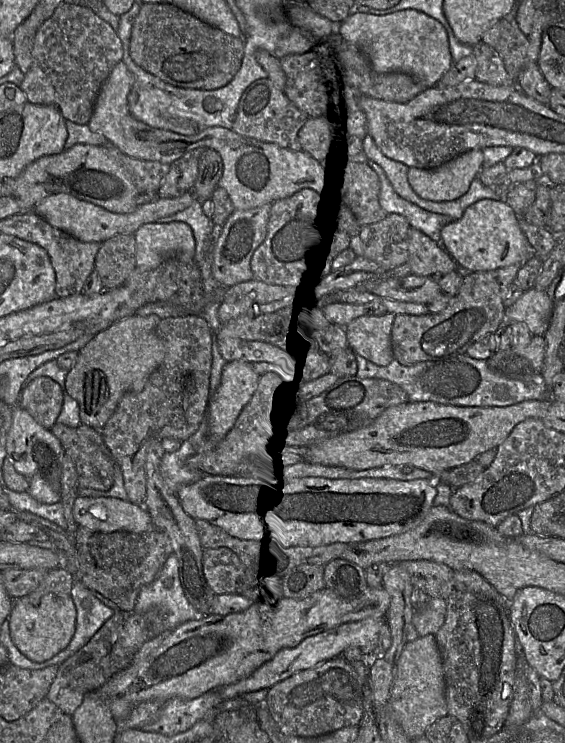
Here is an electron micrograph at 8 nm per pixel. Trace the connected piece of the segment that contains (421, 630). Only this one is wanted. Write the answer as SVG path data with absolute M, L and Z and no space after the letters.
M414 588L412 603L415 607L412 625L418 635L420 637L435 635L445 622L447 601L443 598L429 598Z

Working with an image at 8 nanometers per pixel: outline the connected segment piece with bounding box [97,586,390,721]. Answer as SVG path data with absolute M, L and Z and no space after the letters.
M325 587L304 599L283 596L272 602L253 602L242 612L228 615L206 615L178 625L162 644L140 661L132 661L129 666L114 674L97 691L108 703L115 721L124 721L133 708L147 701L166 701L175 697L195 699L223 686L238 682L249 676L281 649L298 646L305 638L335 628L348 622L366 618L385 618L390 605L390 595L382 588L368 588L359 596L345 599Z

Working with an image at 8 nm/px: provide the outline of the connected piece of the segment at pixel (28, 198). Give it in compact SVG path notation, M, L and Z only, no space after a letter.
M76 144L61 153L45 155L29 164L16 178L3 182L9 196L14 197L25 210L34 209L48 196L65 193L100 206L113 213L127 214L135 211L138 192L129 172L105 146Z

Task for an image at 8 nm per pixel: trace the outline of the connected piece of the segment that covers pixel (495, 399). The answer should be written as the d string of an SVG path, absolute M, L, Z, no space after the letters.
M356 354L360 378L388 380L401 387L410 402L431 401L454 406L506 407L525 400L543 400L549 397L549 389L541 373L522 379L511 379L493 372L486 360L473 359L465 354L434 361L418 362L404 366L393 359L387 366L378 366Z

